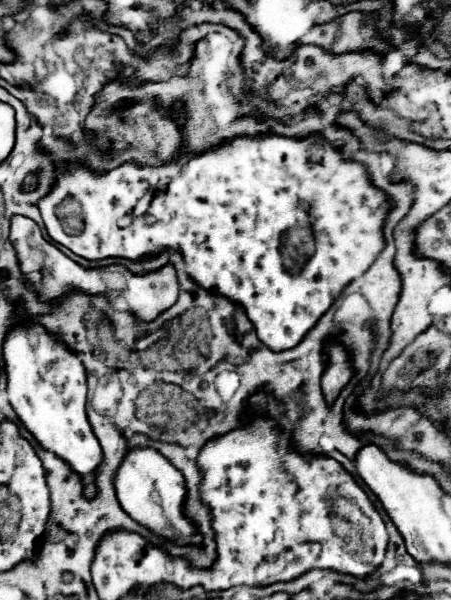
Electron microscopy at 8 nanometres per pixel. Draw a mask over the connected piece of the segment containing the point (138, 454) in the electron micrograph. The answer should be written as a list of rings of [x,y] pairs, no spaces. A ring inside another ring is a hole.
[[[130,448],[114,474],[114,490],[122,510],[152,532],[172,538],[178,544],[198,544],[202,538],[194,534],[194,526],[182,516],[184,478],[180,472],[154,448]]]

